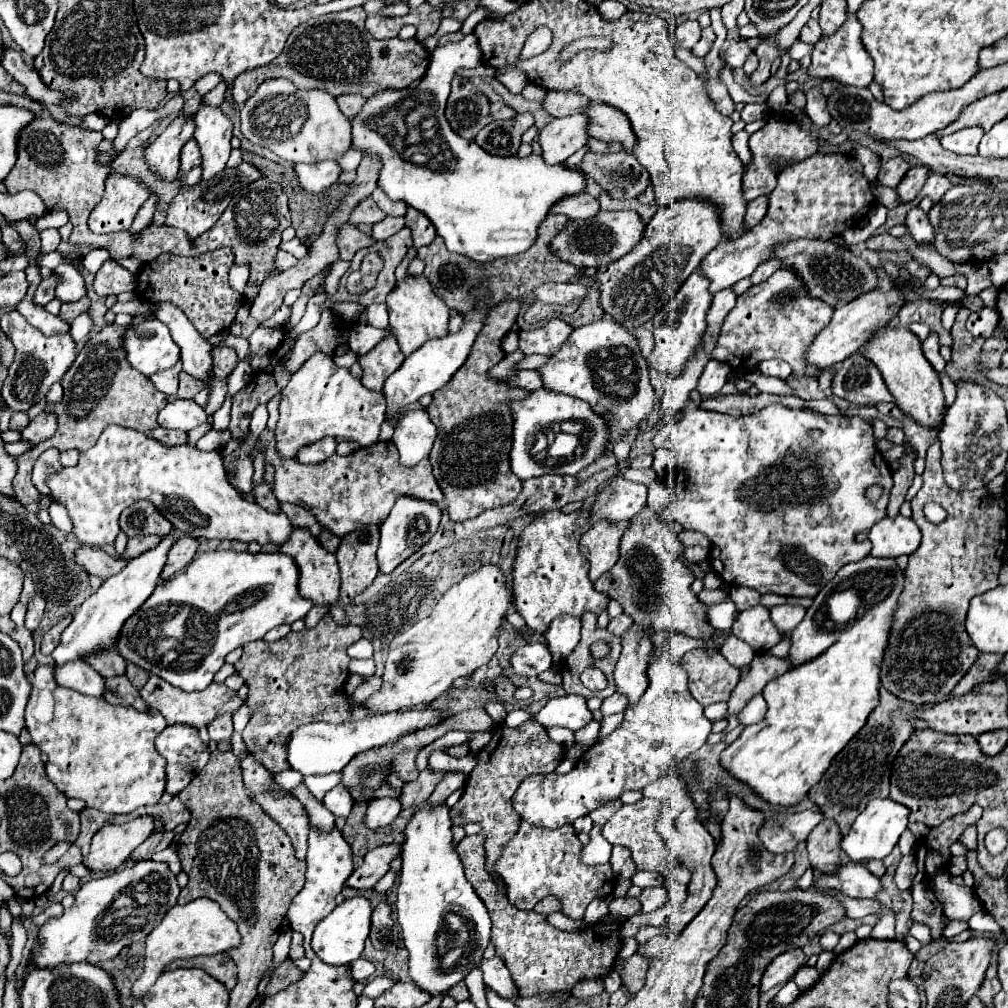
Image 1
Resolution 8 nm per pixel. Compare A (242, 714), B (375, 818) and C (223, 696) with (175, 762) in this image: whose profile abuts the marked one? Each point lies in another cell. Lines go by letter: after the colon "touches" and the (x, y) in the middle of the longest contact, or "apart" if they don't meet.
A: apart
B: apart
C: touches (184, 724)

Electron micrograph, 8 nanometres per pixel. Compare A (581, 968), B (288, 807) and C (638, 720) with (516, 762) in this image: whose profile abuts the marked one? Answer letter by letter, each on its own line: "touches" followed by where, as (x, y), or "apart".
A: touches (485, 860)
B: apart
C: touches (519, 786)

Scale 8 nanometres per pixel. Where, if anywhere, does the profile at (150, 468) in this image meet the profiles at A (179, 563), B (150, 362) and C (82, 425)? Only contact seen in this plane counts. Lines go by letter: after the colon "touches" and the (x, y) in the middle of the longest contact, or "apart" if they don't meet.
A: touches (191, 536)
B: apart
C: touches (136, 430)

